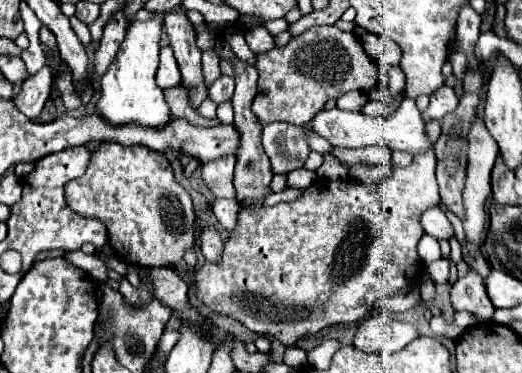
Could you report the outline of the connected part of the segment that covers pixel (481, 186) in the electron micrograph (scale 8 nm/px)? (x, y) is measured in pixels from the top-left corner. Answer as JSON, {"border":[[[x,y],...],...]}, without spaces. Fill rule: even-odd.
{"border":[[[475,117],[471,123],[471,131],[469,131],[469,165],[467,165],[467,183],[465,183],[465,191],[463,191],[463,199],[465,199],[465,231],[467,231],[467,249],[473,247],[481,247],[483,241],[483,231],[487,229],[487,213],[485,213],[485,199],[489,199],[491,195],[491,169],[493,163],[497,159],[497,143],[493,143],[493,137],[489,135],[489,131],[485,131],[483,127],[483,119]]]}

